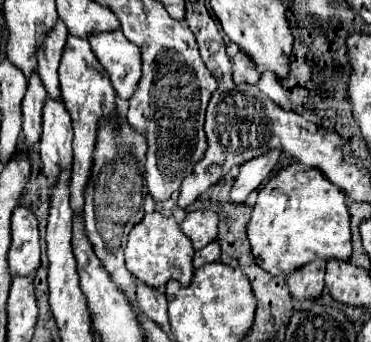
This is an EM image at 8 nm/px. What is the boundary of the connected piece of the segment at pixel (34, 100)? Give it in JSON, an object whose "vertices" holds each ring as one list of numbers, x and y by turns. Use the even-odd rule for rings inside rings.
{"vertices":[[37,72,31,74,29,78,29,88,27,94,21,102,21,110,23,110,23,136,25,136,25,144,33,146,39,136,41,136,41,110,43,104,47,100,47,92,45,86,41,84,41,78]]}

